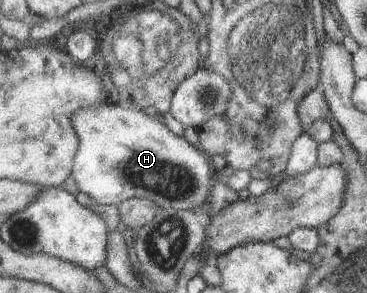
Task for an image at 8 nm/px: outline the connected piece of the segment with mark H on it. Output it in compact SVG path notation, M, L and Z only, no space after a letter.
M126 101L120 102L118 104L113 102L110 104L110 102L108 102L101 107L82 110L80 114L76 114L76 116L74 116L73 122L82 140L79 153L76 157L73 176L75 177L79 190L93 197L94 200L96 200L96 202L99 204L103 204L104 206L110 206L110 204L114 204L114 206L119 207L128 199L141 198L155 202L161 209L193 211L194 208L204 208L206 202L209 200L209 194L211 193L211 188L216 179L215 169L212 167L210 156L207 155L200 147L196 148L192 144L188 143L188 141L186 141L183 136L181 137L177 134L172 134L172 131L168 130L165 124L162 124L160 120L156 120L156 116L146 115L143 109L128 108Z

